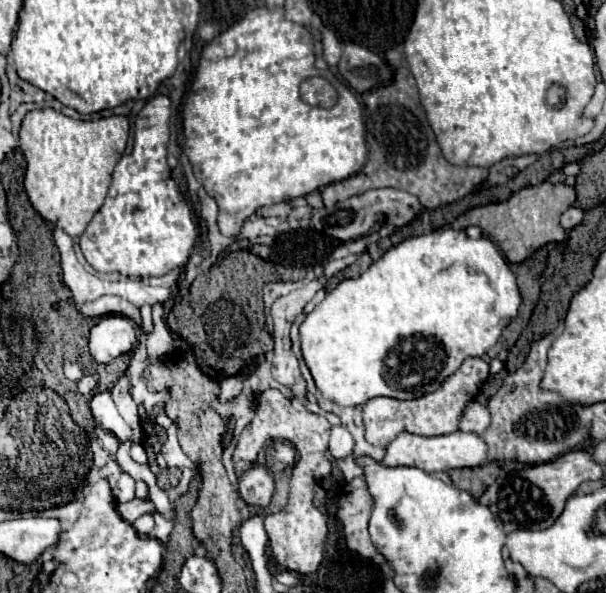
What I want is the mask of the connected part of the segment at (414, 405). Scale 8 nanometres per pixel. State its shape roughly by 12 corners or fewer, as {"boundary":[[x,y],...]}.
{"boundary":[[466,359],[438,391],[370,399],[366,441],[386,447],[402,431],[458,431],[486,379],[484,359]]}

